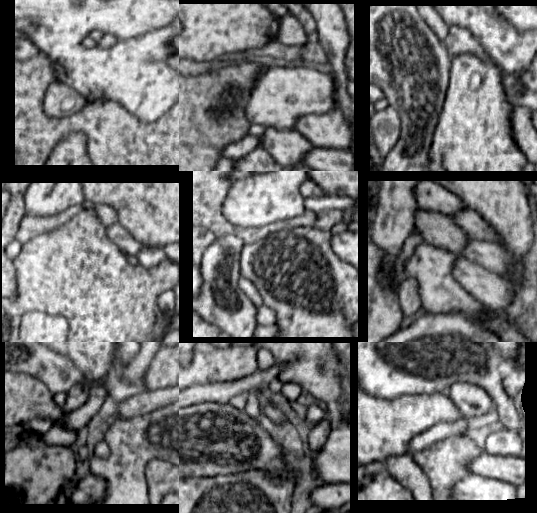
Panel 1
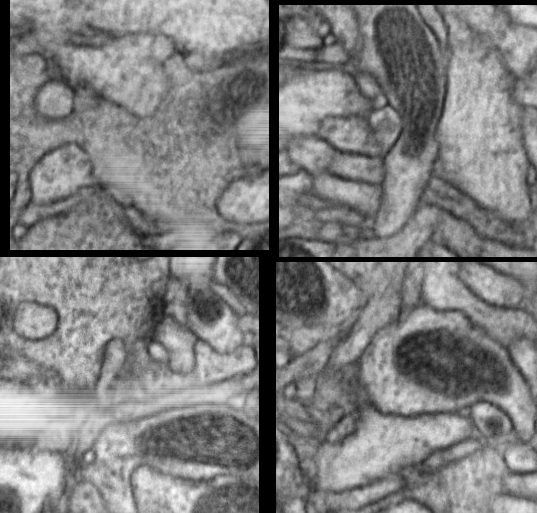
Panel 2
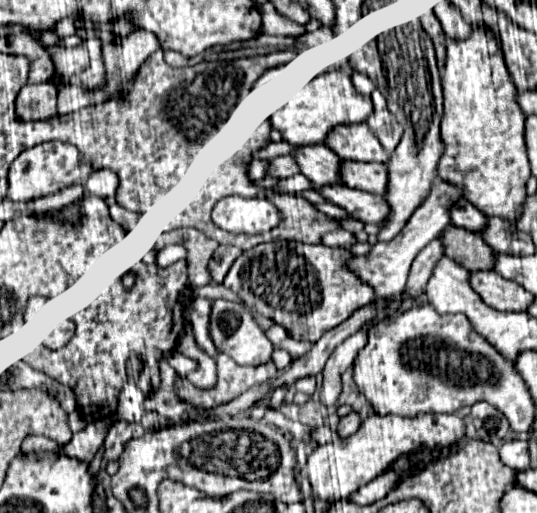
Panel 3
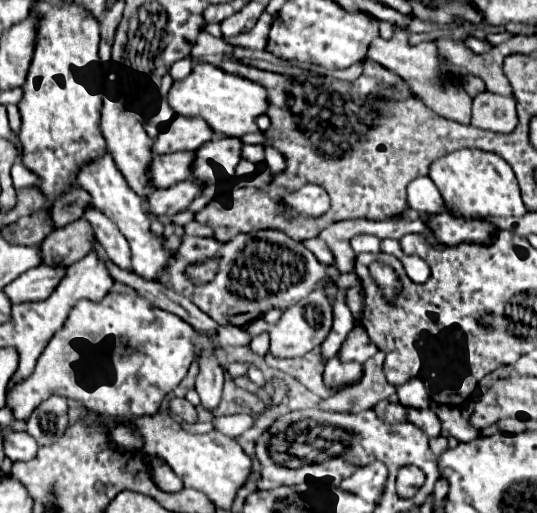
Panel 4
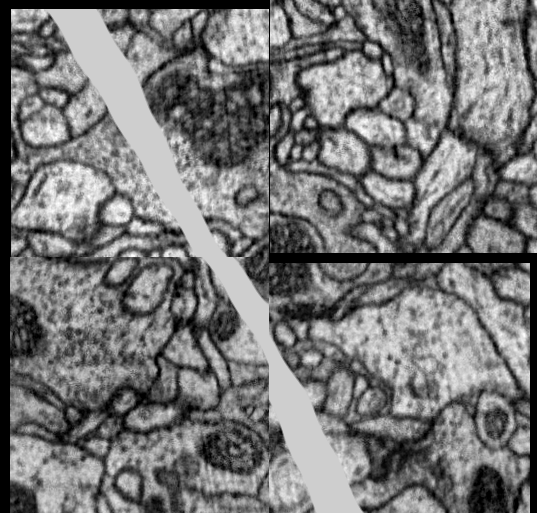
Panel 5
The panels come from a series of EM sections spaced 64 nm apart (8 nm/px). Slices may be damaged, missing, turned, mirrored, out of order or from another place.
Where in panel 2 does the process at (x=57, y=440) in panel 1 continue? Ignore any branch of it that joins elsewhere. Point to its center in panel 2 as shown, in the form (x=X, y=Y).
(x=56, y=437)

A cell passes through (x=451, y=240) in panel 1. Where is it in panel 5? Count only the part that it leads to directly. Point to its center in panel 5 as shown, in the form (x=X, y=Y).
(x=496, y=243)

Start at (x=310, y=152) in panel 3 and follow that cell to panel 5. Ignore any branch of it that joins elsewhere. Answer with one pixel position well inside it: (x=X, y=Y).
(x=340, y=149)

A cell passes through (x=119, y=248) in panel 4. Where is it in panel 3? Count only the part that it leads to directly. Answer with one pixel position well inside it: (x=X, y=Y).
(x=426, y=261)

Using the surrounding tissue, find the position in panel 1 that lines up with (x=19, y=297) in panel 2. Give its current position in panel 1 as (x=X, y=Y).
(x=31, y=308)

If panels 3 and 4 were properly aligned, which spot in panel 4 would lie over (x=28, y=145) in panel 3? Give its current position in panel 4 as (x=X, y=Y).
(x=499, y=155)

